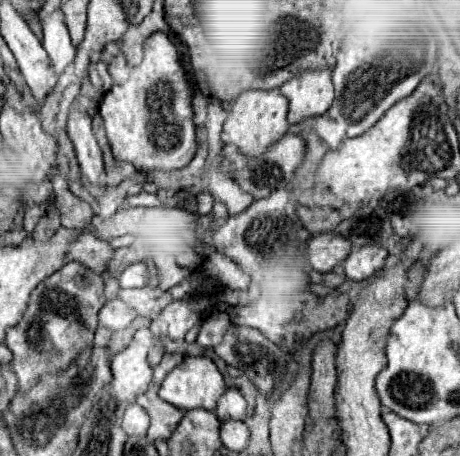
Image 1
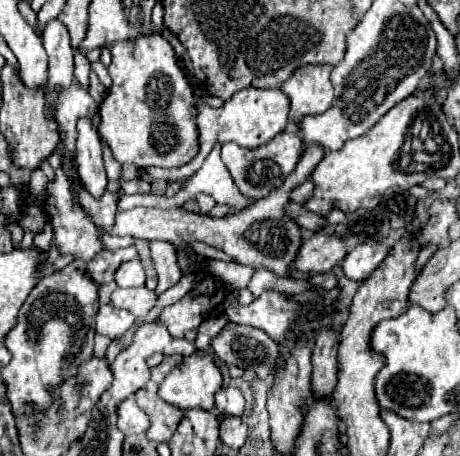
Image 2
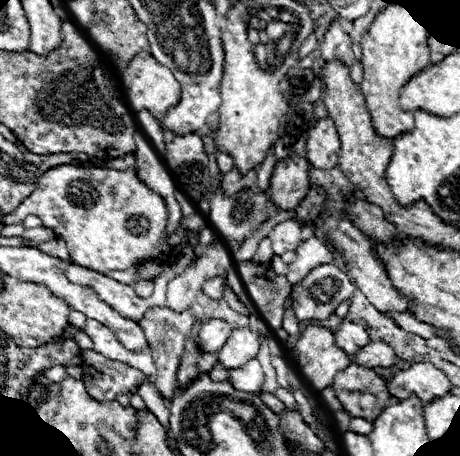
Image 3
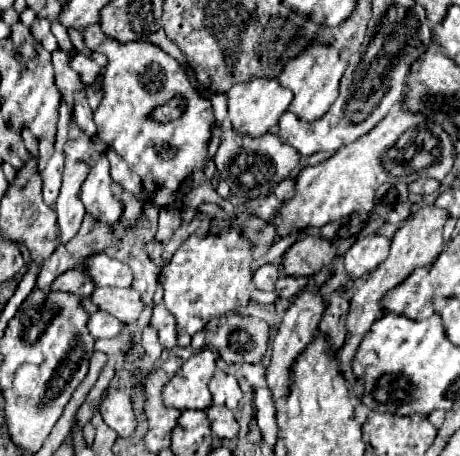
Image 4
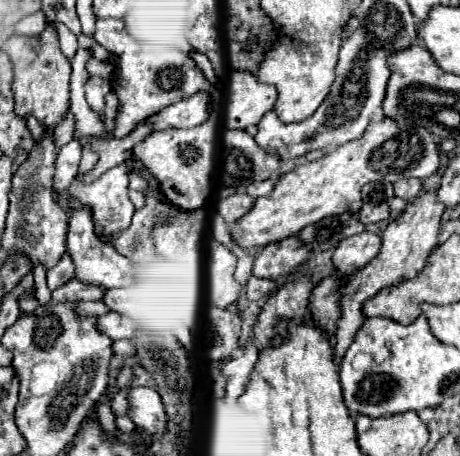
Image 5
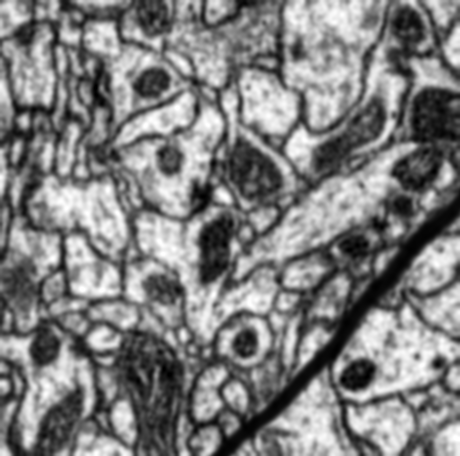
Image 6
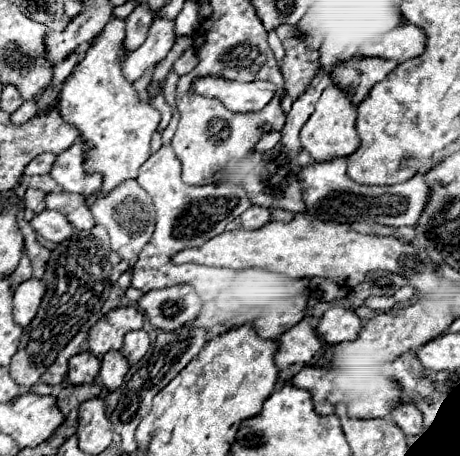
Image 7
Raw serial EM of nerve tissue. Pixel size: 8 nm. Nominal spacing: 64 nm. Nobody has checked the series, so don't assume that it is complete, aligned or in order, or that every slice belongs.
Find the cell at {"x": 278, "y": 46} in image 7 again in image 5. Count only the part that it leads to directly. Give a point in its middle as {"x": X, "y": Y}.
{"x": 200, "y": 58}

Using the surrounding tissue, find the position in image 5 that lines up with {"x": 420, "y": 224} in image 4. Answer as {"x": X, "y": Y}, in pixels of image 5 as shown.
{"x": 410, "y": 224}

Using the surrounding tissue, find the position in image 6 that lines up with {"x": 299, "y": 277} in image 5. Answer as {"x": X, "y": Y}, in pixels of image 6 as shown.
{"x": 333, "y": 290}

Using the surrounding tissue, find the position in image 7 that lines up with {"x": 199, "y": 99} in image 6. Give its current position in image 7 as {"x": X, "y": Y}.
{"x": 276, "y": 97}

